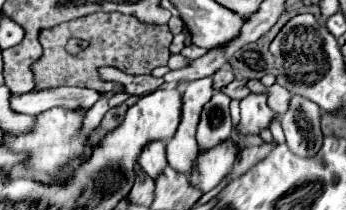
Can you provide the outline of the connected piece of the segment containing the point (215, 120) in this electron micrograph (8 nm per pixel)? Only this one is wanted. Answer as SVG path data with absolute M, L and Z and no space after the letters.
M215 92L213 98L203 106L201 122L197 126L197 144L201 152L215 148L217 144L229 140L231 136L231 116L229 116L231 98L223 92Z

